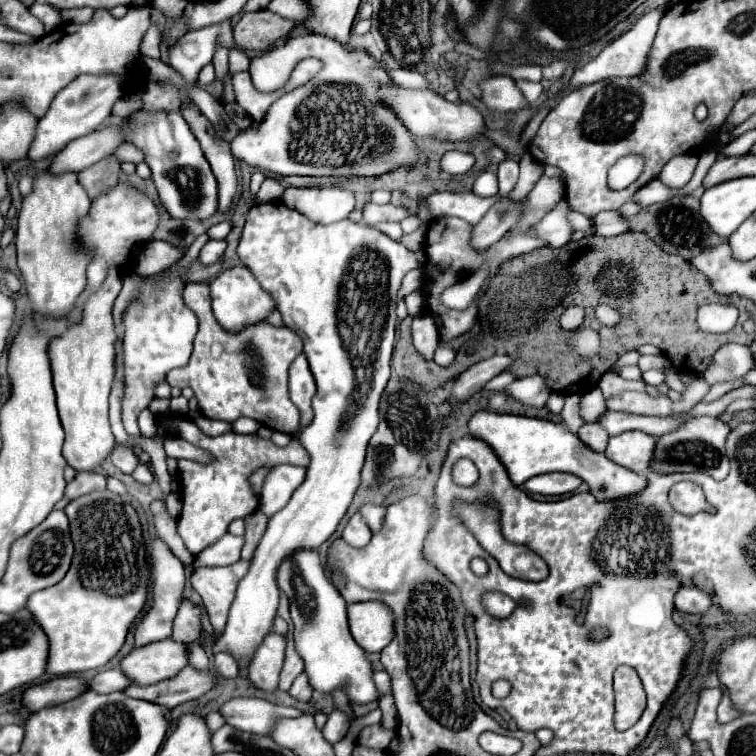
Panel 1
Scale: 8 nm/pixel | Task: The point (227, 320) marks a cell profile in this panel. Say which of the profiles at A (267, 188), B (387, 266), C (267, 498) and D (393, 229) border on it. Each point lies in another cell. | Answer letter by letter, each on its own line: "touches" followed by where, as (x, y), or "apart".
A: apart
B: touches (260, 285)
C: apart
D: apart

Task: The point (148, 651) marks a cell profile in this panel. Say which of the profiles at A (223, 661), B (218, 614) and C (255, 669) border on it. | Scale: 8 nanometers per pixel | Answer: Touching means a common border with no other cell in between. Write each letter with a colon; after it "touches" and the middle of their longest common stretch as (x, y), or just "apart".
A: apart
B: apart
C: apart

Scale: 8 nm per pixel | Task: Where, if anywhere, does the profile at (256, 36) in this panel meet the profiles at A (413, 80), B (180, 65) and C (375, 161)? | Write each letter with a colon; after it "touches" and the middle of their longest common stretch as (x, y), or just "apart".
A: apart
B: touches (234, 39)
C: touches (275, 45)

